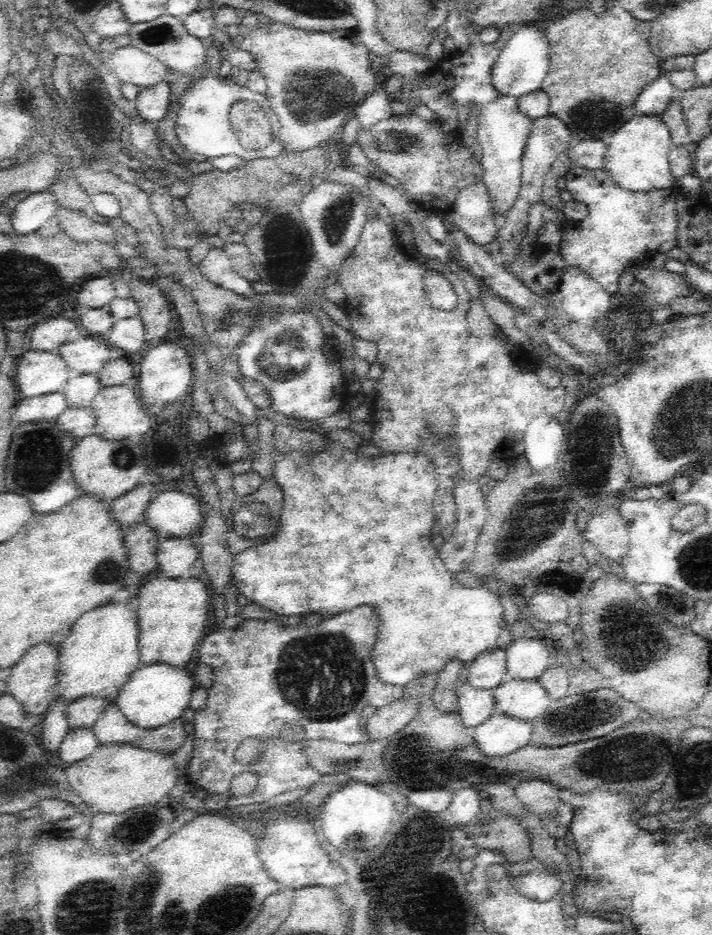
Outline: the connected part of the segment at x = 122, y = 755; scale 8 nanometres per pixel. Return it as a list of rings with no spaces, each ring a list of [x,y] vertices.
[[[99,744],[89,757],[66,768],[74,792],[96,813],[122,814],[136,806],[156,805],[172,791],[178,772],[172,754],[162,754],[132,745]]]

